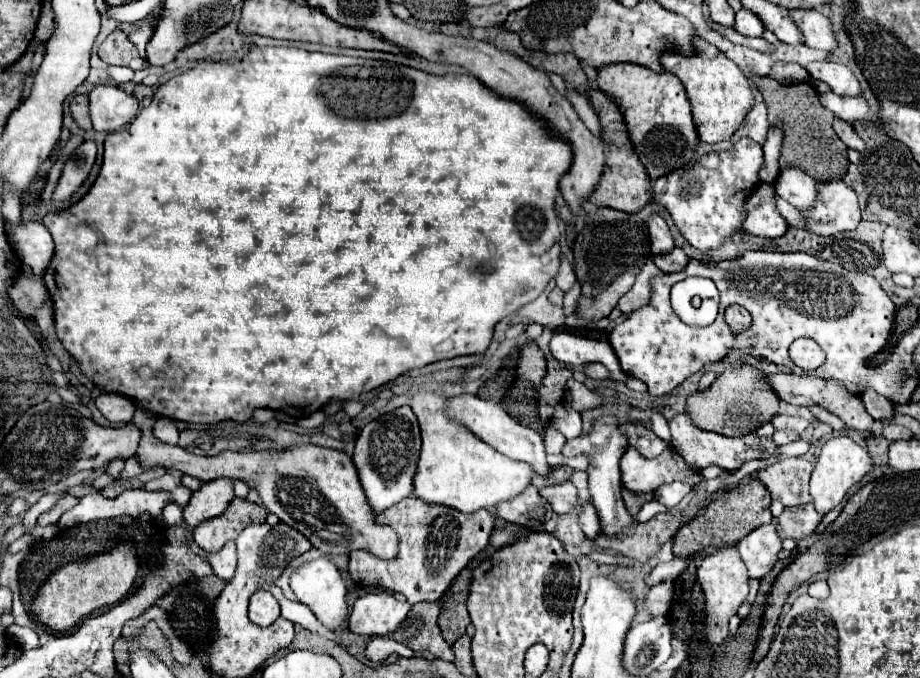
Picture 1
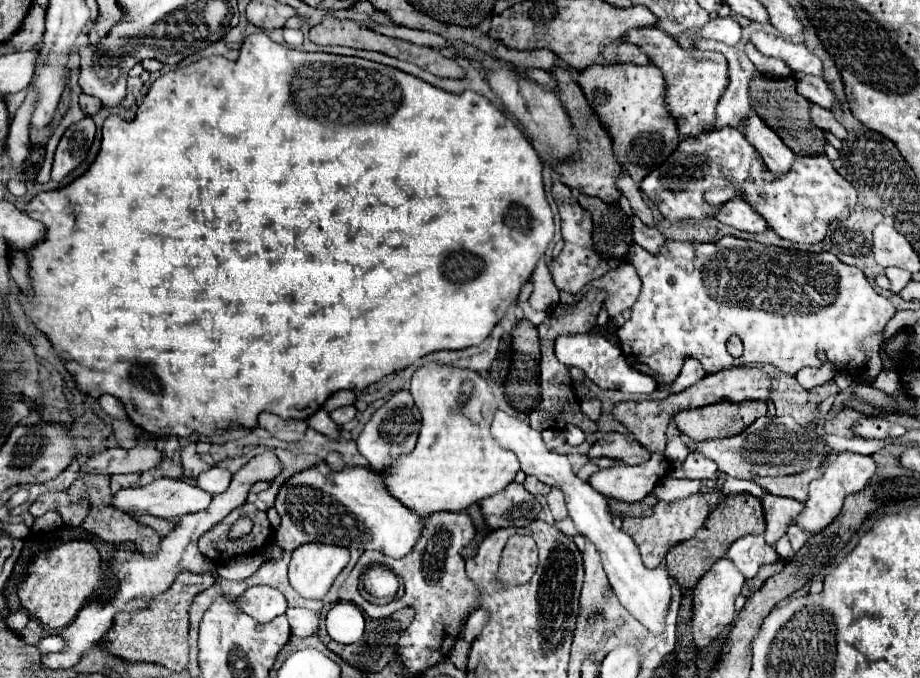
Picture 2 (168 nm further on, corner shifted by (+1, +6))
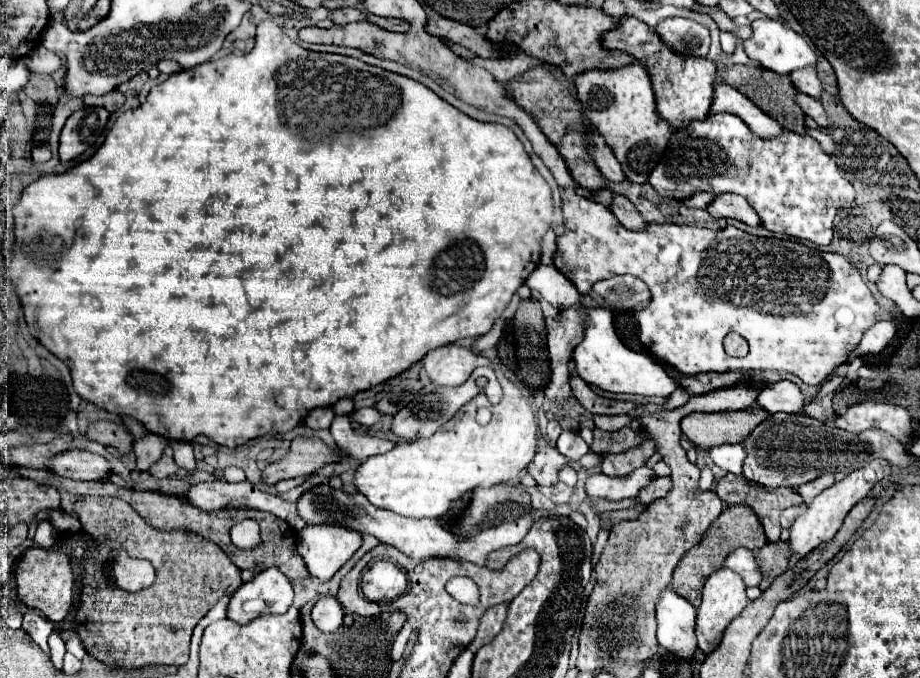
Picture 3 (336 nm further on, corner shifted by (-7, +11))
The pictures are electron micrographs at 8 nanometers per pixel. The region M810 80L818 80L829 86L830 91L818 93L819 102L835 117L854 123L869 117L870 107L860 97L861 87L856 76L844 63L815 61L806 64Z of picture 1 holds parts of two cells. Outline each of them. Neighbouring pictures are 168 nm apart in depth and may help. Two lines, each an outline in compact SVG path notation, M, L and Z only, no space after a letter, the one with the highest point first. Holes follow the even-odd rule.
M815 61L806 64L810 80L818 80L829 86L830 91L840 96L860 97L861 87L856 76L844 63Z
M832 91L818 93L819 102L835 117L854 123L869 117L870 107L862 97L840 96Z

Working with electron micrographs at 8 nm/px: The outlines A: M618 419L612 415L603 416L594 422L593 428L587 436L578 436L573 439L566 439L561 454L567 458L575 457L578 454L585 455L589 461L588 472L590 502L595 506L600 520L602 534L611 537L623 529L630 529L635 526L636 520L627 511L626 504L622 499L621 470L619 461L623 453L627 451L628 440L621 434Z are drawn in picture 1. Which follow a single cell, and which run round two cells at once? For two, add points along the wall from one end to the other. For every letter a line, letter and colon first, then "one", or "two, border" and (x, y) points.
A: one

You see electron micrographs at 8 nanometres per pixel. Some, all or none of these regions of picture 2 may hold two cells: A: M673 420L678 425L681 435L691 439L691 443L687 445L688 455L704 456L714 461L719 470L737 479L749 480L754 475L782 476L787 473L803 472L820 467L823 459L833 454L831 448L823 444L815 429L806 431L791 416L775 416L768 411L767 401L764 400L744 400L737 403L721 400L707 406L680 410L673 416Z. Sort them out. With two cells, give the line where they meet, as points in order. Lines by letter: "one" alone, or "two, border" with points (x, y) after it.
A: two, border (770, 413), (758, 417), (741, 432), (733, 435), (691, 441)

